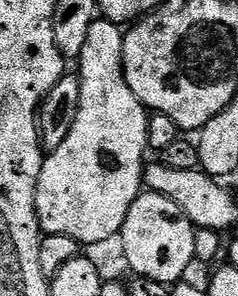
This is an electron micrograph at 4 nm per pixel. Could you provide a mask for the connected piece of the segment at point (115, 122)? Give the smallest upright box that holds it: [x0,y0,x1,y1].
[36,18,149,247]

